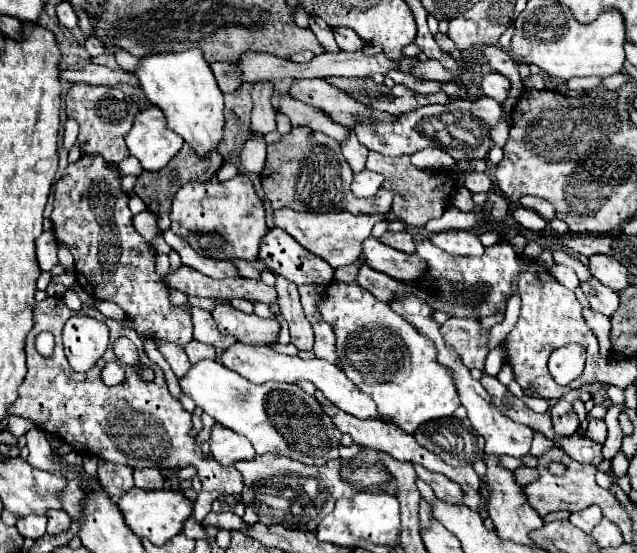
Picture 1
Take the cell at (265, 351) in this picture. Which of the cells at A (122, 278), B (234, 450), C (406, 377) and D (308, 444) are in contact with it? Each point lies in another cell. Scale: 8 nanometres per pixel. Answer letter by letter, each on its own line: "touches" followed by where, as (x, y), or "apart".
A: apart
B: apart
C: touches (362, 391)
D: touches (250, 380)

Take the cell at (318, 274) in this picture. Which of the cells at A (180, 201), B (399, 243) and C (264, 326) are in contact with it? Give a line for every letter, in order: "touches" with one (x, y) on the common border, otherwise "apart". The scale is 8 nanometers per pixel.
A: touches (260, 244)
B: apart
C: apart

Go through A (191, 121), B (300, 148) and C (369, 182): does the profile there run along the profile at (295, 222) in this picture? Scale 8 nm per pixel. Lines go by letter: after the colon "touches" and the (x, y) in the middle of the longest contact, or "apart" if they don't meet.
A: apart
B: touches (332, 211)
C: apart

